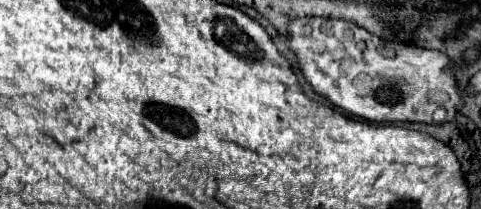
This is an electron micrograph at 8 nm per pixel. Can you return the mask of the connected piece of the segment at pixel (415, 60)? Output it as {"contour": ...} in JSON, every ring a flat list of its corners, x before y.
{"contour":[[298,17,294,21,288,21,286,31,288,31,288,47,296,55,298,67,304,79,310,83,312,91,350,115,378,123,382,121,446,123,446,121,454,121,456,107,462,105,462,99,456,89,454,69,446,71,450,59,440,51,430,51,394,39,384,39,368,33,366,29,358,27,352,21,342,21,342,19]]}

